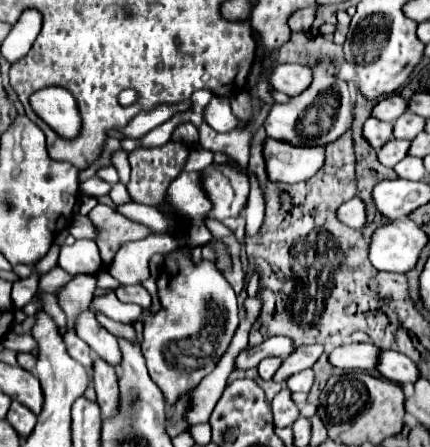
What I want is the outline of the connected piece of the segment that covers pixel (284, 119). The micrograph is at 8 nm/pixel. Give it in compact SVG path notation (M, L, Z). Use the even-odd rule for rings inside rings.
M317 59L315 63L307 63L309 69L313 69L313 85L305 89L305 93L299 93L297 97L291 97L287 103L275 103L263 123L267 137L273 137L277 141L285 141L291 145L329 145L341 133L349 131L353 121L351 111L351 97L349 87L343 79L333 75L329 69L333 61ZM333 81L335 81L335 99L333 99Z

